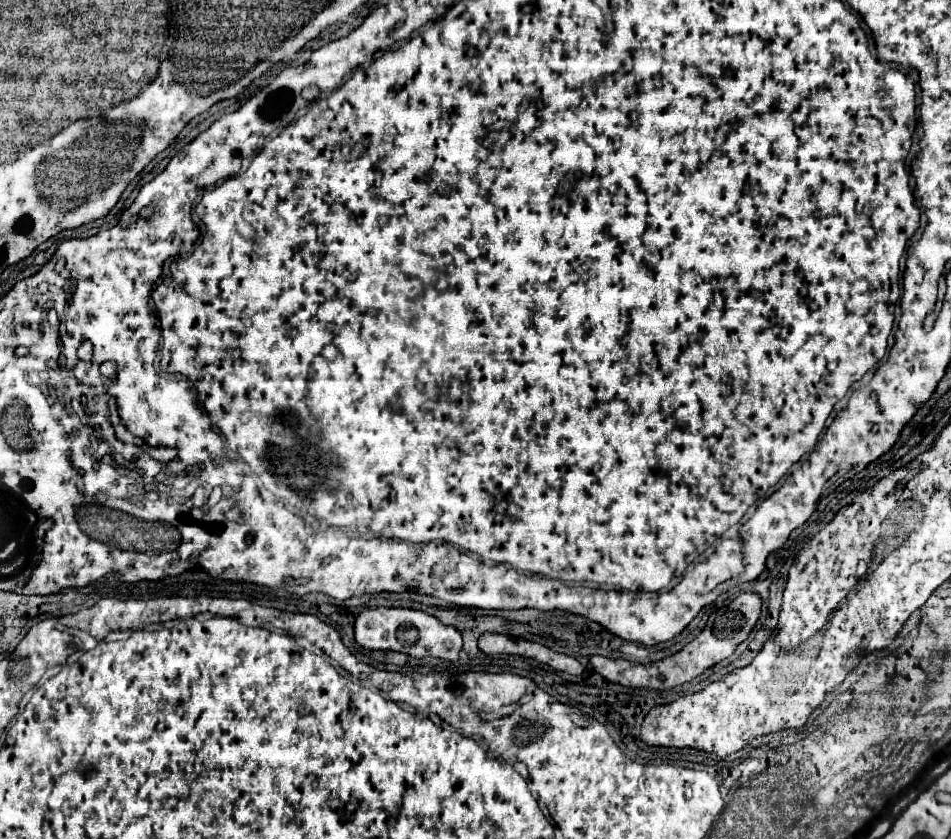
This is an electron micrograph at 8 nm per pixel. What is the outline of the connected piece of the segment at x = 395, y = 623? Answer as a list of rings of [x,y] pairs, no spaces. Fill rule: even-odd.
[[[367,607],[355,619],[355,639],[361,647],[367,649],[401,651],[411,657],[439,657],[445,661],[455,661],[461,651],[461,633],[453,625],[445,625],[437,617],[417,609]]]

